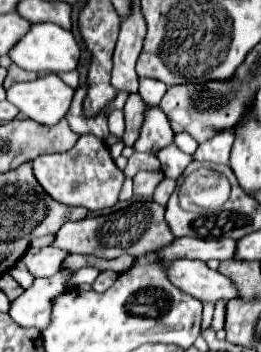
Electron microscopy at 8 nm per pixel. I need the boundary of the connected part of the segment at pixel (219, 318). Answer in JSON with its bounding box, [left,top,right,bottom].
[211,301,227,331]

